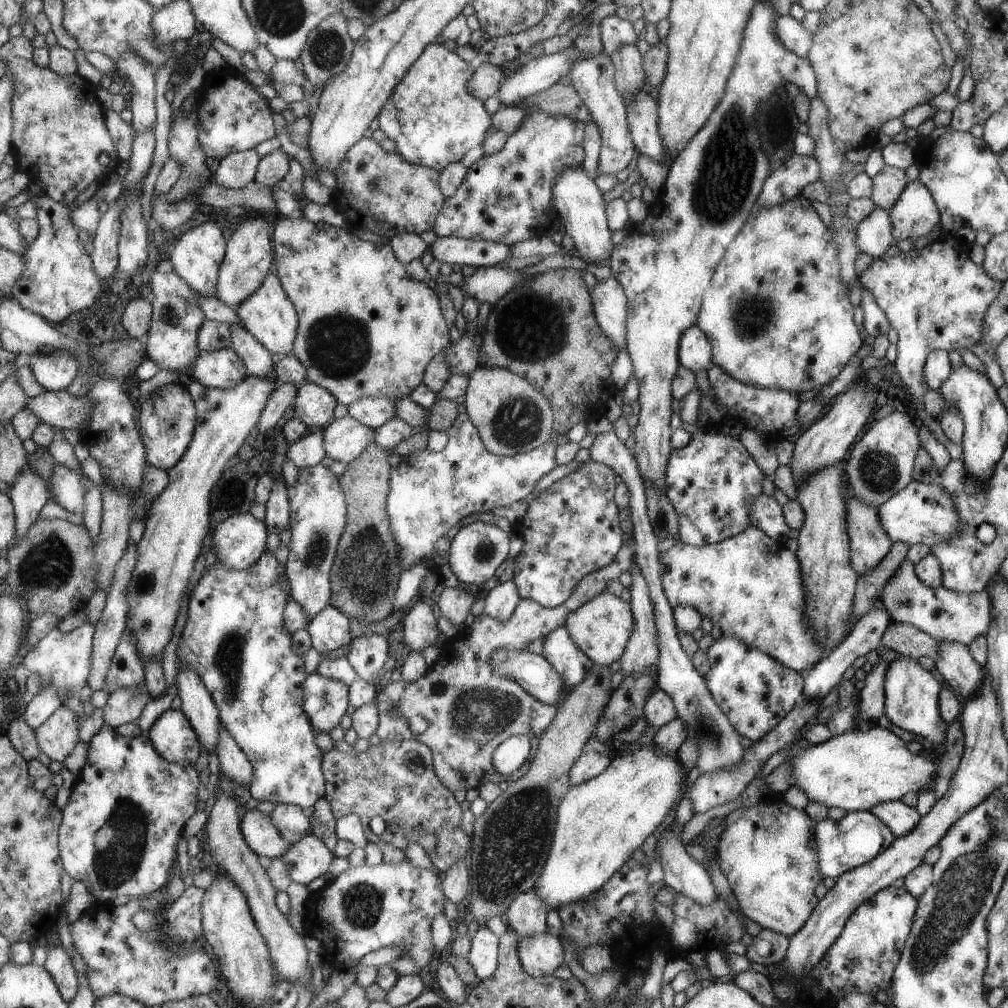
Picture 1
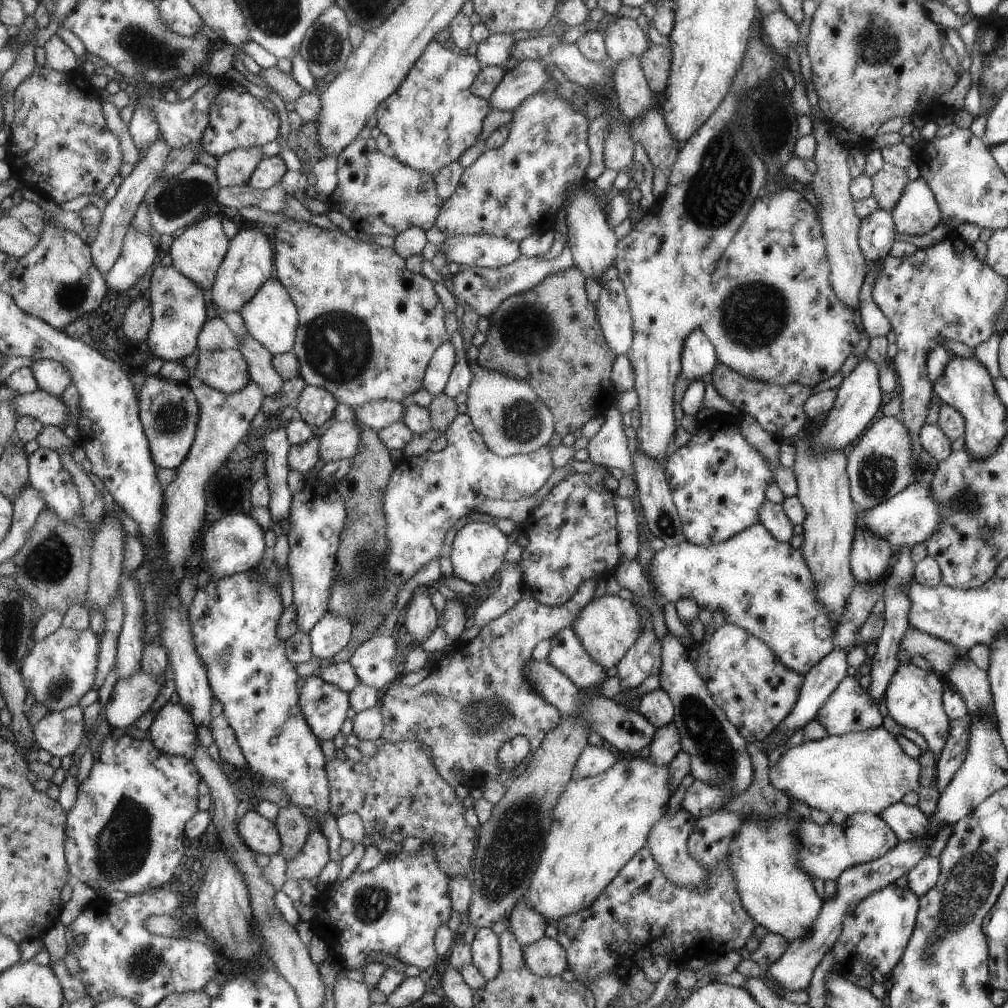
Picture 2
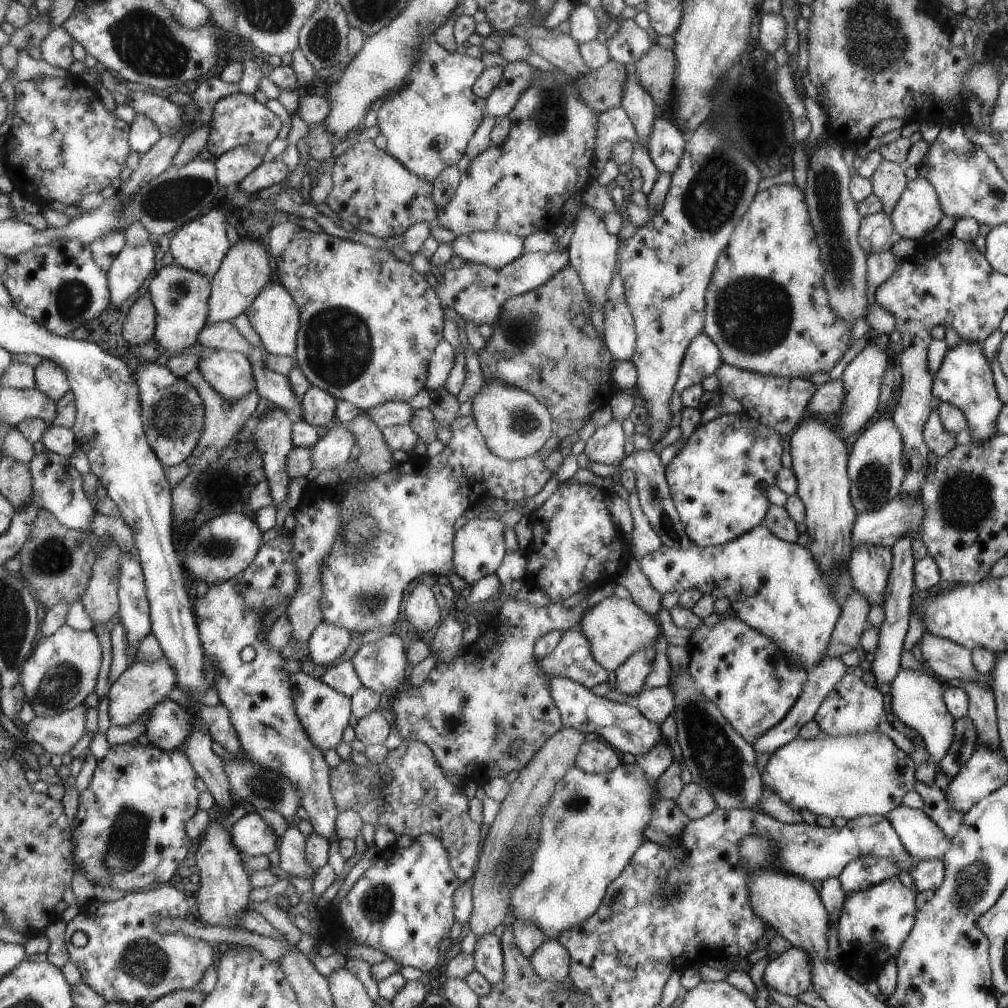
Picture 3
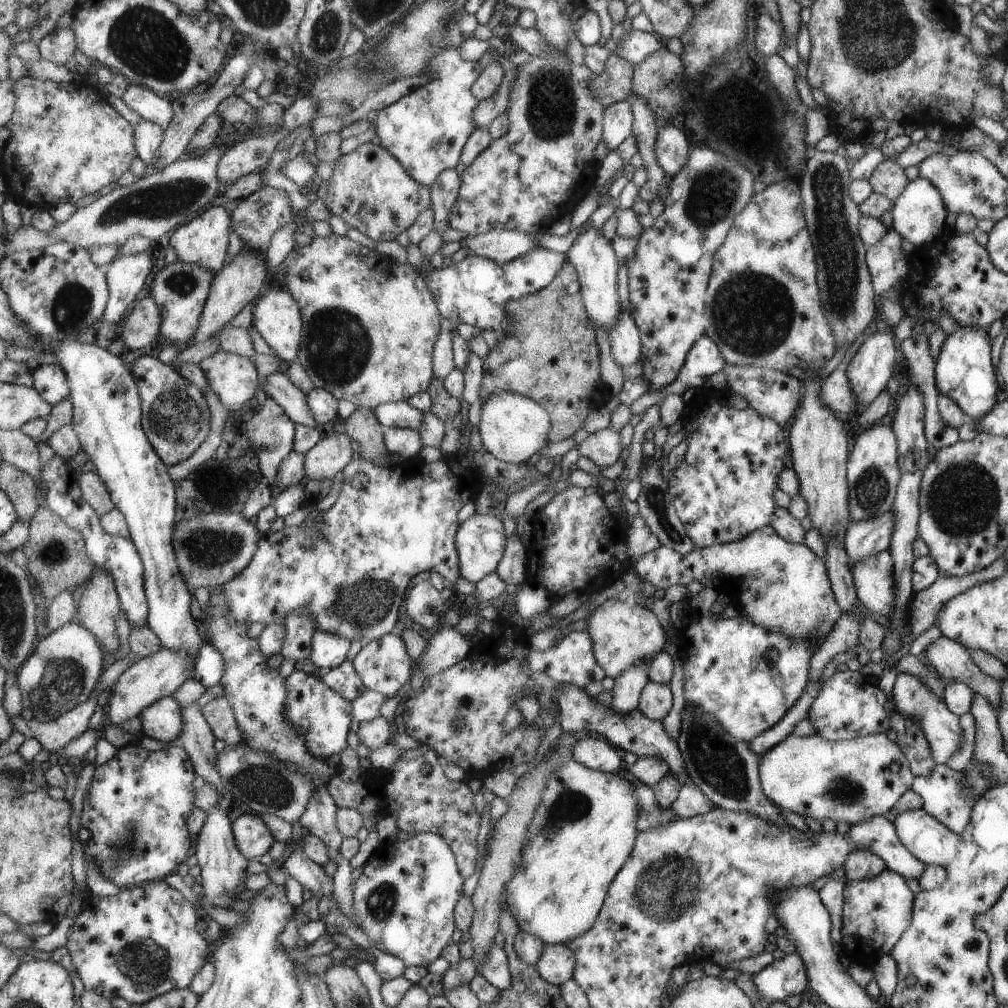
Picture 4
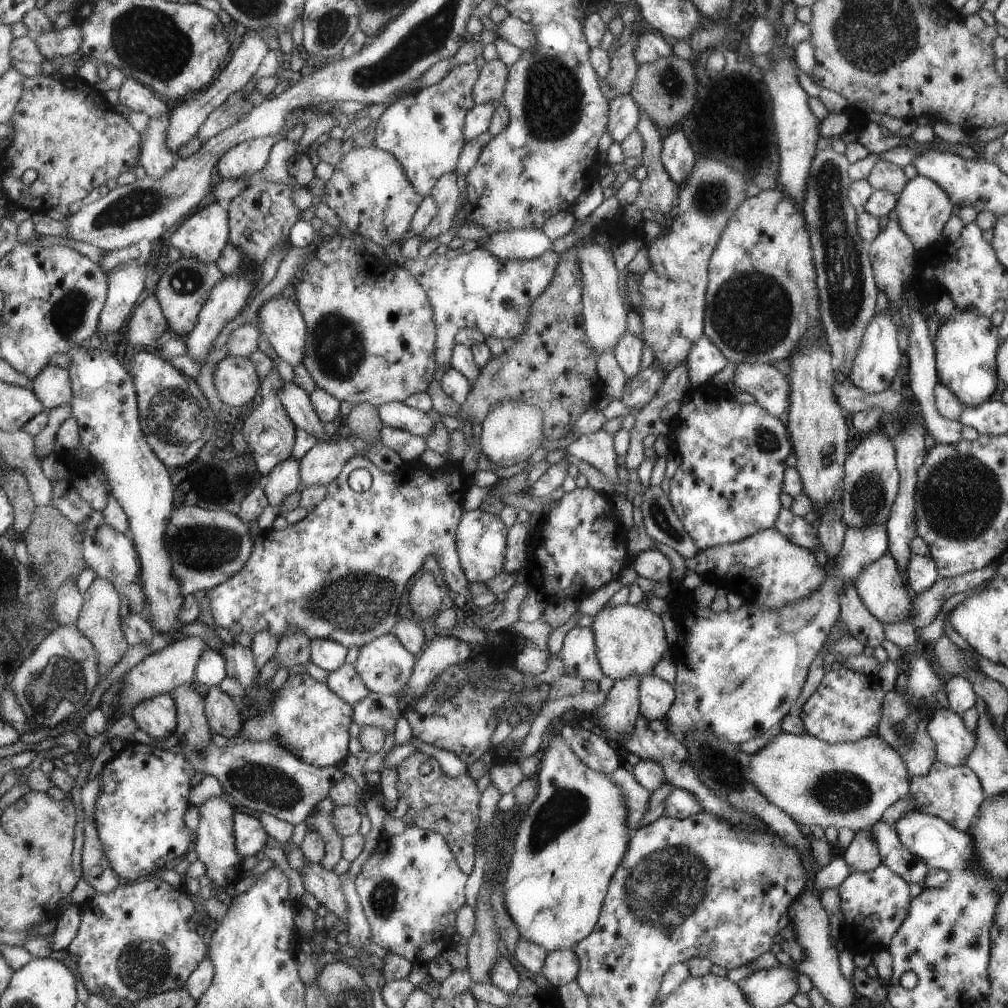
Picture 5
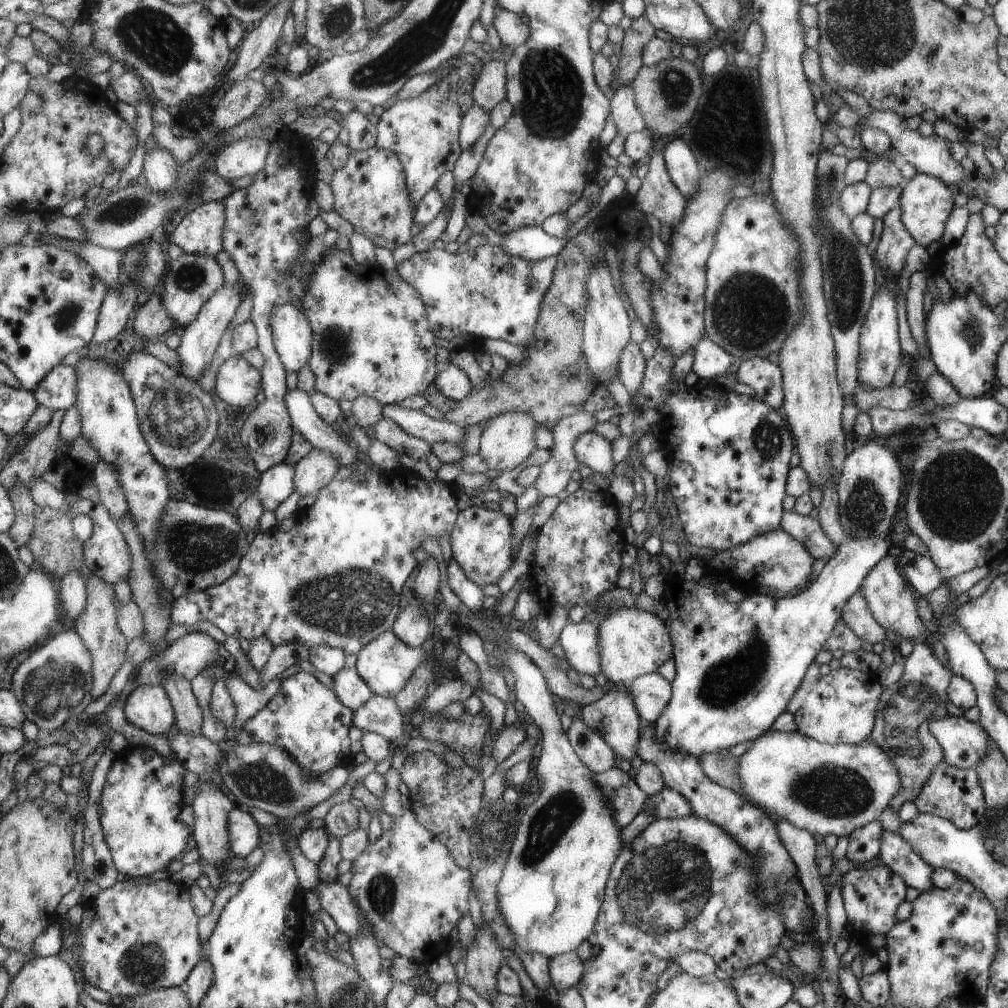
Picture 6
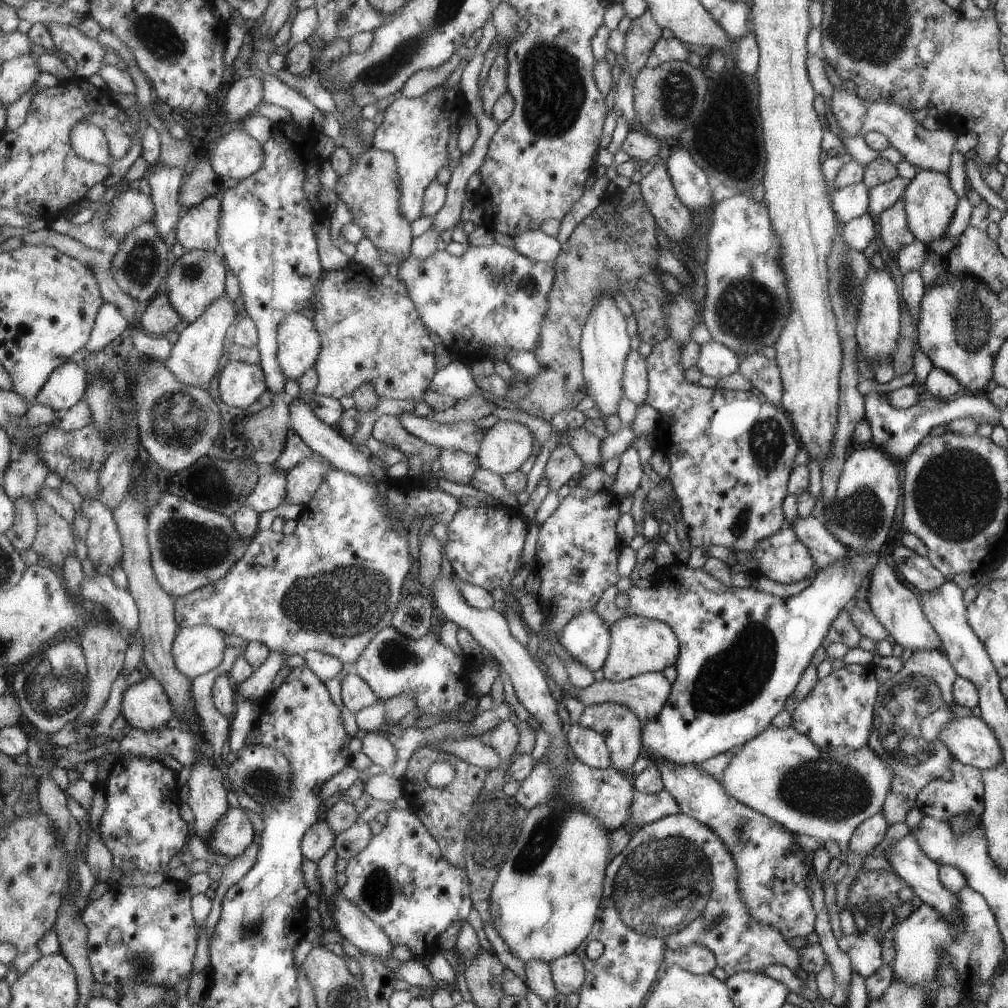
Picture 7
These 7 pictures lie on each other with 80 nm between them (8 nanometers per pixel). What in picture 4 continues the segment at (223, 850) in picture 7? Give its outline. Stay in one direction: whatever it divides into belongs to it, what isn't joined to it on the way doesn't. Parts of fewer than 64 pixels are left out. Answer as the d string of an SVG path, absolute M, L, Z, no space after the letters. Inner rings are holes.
M244 811L233 823L239 850L250 860L258 860L276 841L262 815Z

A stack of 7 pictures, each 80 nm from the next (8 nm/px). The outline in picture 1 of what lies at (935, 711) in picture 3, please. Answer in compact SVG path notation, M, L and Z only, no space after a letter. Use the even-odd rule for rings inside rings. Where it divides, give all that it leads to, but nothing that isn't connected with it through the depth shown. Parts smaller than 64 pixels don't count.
M913 657L895 658L887 665L884 679L884 720L890 721L907 732L930 740L932 746L944 737L947 723L940 717L939 684L927 670L917 666Z

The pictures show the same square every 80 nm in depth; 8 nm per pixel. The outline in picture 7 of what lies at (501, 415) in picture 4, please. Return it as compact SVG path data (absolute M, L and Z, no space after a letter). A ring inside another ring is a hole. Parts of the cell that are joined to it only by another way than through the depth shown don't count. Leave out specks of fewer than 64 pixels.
M498 419L487 430L477 457L480 466L502 477L516 471L531 454L533 440L522 421Z

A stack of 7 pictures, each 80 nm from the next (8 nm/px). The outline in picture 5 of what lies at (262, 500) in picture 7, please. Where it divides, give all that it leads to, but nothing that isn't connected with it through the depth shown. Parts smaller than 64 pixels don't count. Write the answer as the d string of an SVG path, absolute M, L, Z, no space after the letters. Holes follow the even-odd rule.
M293 457L280 462L264 481L264 489L270 504L278 507L289 494L302 485L301 463Z

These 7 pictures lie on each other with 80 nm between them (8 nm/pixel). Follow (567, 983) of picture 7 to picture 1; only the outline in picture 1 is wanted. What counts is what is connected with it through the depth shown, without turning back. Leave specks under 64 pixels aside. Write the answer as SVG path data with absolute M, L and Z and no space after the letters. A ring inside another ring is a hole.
M547 933L516 936L517 956L522 969L532 977L544 977L563 963L563 948L557 937Z

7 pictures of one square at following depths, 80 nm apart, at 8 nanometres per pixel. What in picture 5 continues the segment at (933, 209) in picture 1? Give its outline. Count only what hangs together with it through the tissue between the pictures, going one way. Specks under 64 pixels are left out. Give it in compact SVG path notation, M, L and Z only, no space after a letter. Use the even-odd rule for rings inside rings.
M916 175L909 179L904 188L901 189L893 210L901 230L908 235L915 251L923 252L929 248L931 242L935 243L935 240L940 240L939 236L943 232L947 218L951 216L953 206L948 199L948 194L945 194L945 191L936 182L930 178L925 178L923 175Z

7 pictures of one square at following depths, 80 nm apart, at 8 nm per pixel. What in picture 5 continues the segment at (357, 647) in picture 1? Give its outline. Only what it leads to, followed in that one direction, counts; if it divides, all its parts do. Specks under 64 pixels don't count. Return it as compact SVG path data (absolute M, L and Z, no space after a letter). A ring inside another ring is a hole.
M387 633L359 648L359 655L354 665L371 691L386 695L400 695L412 677L416 662L417 657L407 649L401 639L396 634Z

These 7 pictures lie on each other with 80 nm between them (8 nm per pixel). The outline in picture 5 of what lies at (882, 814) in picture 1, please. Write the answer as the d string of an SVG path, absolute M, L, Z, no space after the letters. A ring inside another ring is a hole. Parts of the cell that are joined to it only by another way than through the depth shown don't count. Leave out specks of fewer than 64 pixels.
M912 809L895 821L895 830L911 854L922 859L928 867L950 870L962 869L974 861L972 838L965 832L950 827L944 820Z

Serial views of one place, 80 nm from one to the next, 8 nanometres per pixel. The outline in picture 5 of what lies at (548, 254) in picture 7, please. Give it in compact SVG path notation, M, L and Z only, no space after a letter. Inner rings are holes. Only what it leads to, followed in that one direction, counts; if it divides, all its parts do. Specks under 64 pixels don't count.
M513 229L488 236L480 246L497 258L508 261L535 258L551 248L551 241L541 229Z

